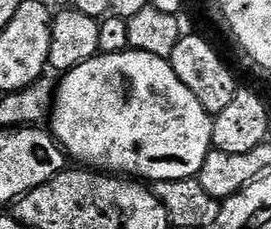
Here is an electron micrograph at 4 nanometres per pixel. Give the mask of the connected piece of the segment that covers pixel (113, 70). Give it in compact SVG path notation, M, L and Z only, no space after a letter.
M133 49L125 50L119 54L99 53L97 58L88 60L76 68L65 71L61 75L54 92L54 108L50 111L48 119L48 129L58 145L66 151L75 163L89 168L95 172L113 172L118 176L133 176L138 180L145 180L147 183L167 182L168 180L184 180L185 178L197 178L200 168L204 168L204 160L208 152L212 149L212 124L213 117L202 107L200 100L188 92L186 85L176 76L176 72L171 68L167 59L156 55L149 55L148 52Z

